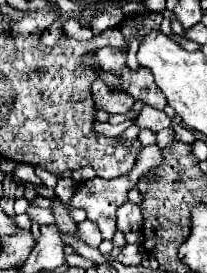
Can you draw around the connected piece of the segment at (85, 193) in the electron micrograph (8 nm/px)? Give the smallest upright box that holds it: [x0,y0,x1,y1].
[71,174,137,240]

